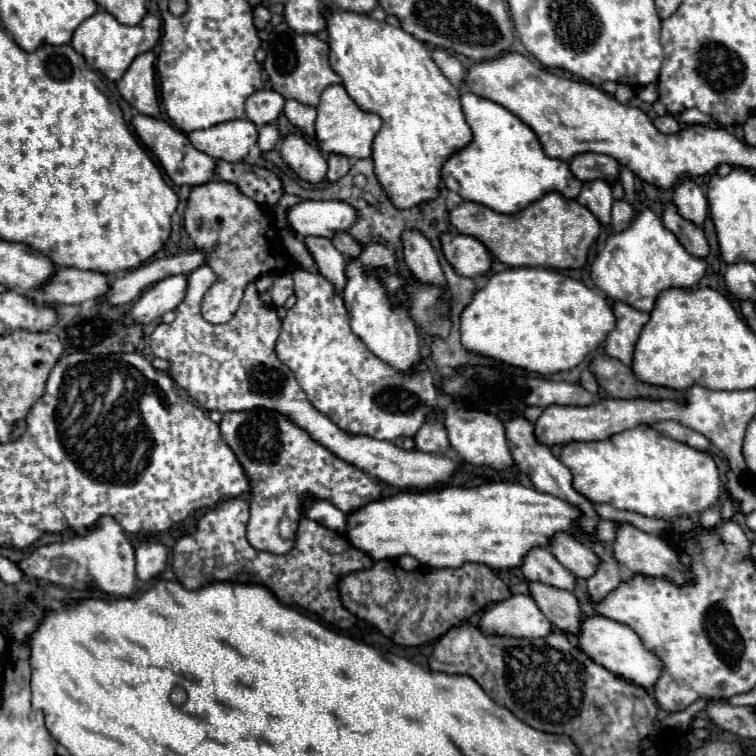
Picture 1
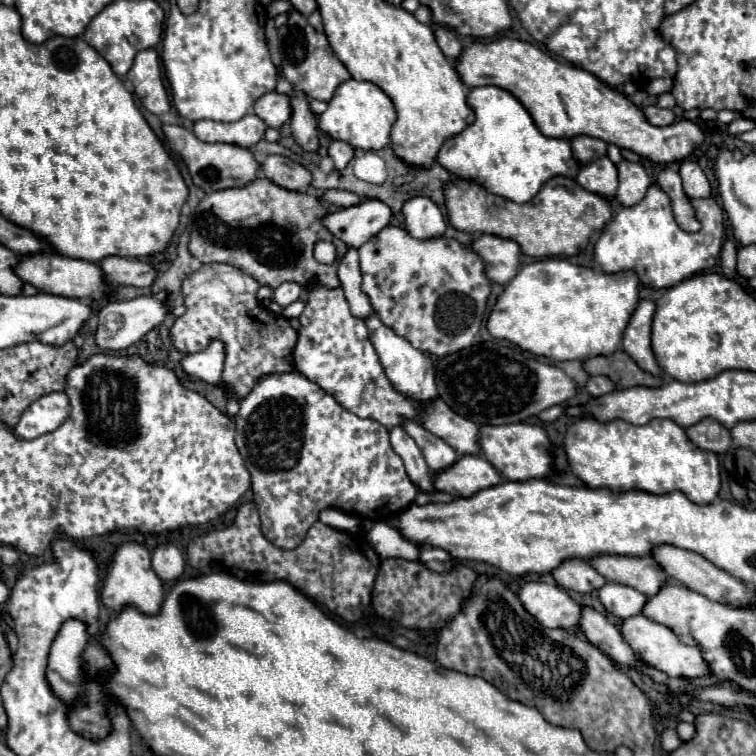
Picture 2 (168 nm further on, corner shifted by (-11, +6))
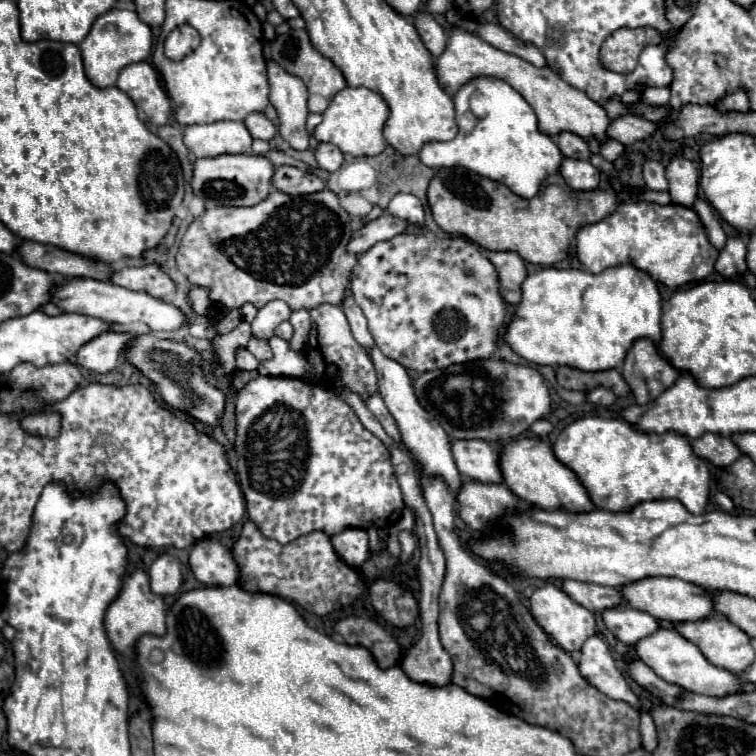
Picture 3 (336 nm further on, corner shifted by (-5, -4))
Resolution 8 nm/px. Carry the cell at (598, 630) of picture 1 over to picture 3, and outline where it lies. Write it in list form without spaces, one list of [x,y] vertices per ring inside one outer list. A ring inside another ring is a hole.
[[[658,629],[654,635],[650,635],[650,639],[642,639],[642,643],[634,645],[638,651],[638,657],[662,679],[666,679],[668,683],[680,685],[686,691],[698,693],[698,695],[706,695],[706,697],[726,697],[726,695],[734,695],[734,693],[742,693],[744,681],[740,679],[740,675],[716,667],[712,665],[700,651],[700,647],[692,641],[688,641],[686,637],[682,637],[678,631],[674,629]]]

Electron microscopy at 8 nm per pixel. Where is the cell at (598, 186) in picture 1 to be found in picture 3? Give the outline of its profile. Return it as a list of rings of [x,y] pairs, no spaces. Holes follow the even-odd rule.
[[[564,157],[562,165],[560,165],[560,173],[566,179],[566,183],[574,189],[574,191],[590,191],[598,187],[600,181],[600,173],[594,165],[590,165],[590,161],[584,159],[572,159],[572,157]]]

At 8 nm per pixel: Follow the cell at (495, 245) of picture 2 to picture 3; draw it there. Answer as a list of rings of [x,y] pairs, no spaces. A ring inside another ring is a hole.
[[[492,253],[490,261],[494,263],[498,275],[500,275],[500,283],[502,283],[502,297],[506,299],[506,303],[510,305],[518,305],[522,299],[522,281],[526,279],[526,263],[518,253]]]

